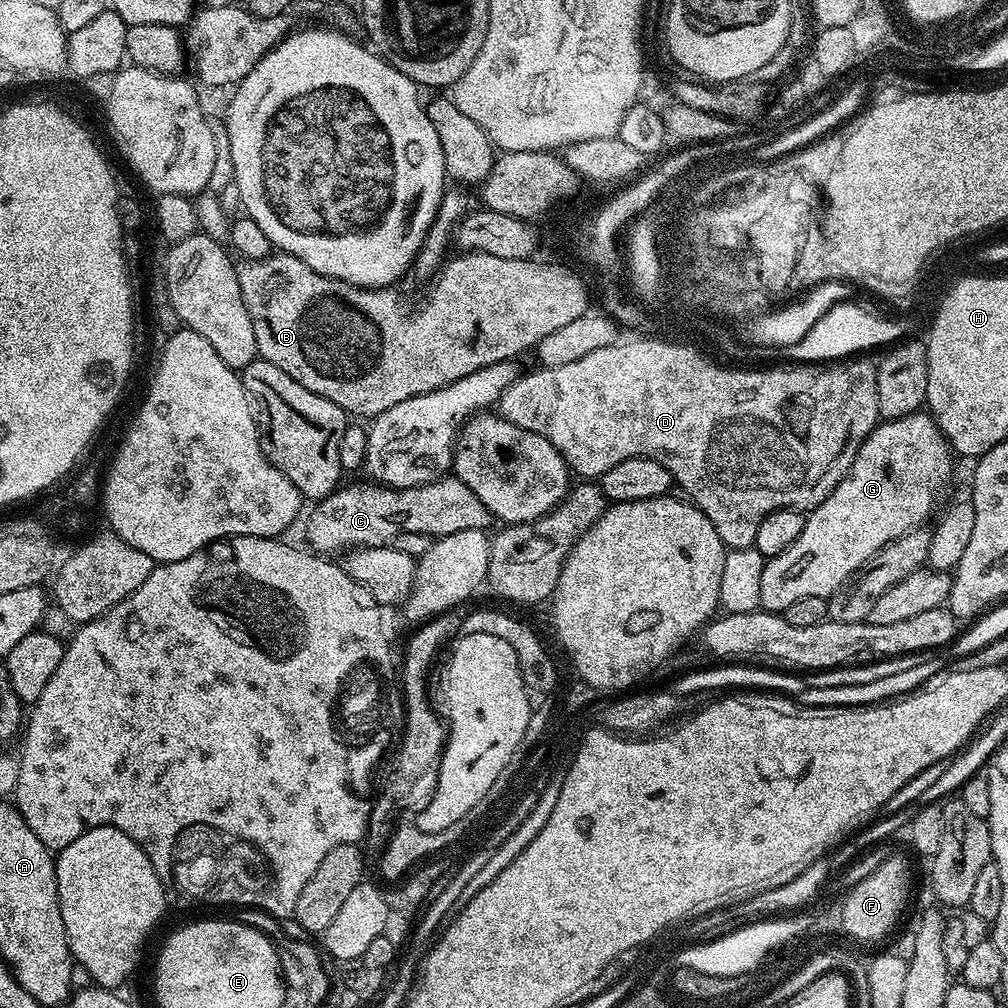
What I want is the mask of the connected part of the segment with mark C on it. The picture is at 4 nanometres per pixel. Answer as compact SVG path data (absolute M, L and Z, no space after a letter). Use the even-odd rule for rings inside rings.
M449 474L417 488L385 488L382 484L363 482L337 487L325 500L311 505L312 513L304 524L307 547L316 554L347 553L354 548L382 548L400 531L414 531L431 538L455 534L460 530L487 529L494 517L486 506L462 482Z

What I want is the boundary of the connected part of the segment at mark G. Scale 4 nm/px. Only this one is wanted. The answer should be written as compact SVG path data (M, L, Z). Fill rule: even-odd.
M927 411L911 412L909 416L897 420L877 423L876 429L862 442L842 482L834 486L826 502L807 513L798 542L782 550L782 554L765 559L761 576L760 608L765 612L783 614L786 606L801 598L832 596L841 591L863 569L864 563L891 540L923 529L927 525L924 523L937 515L936 503L948 492L948 483L952 480L952 460L954 461L954 453L947 437Z

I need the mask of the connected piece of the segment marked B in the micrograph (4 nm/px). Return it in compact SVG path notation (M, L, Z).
M471 250L456 255L453 255L436 273L431 281L432 289L429 290L424 305L414 309L413 312L407 312L404 308L396 308L395 291L397 289L395 287L359 288L353 284L342 282L338 278L318 274L314 270L310 270L310 266L306 266L306 262L285 252L277 251L275 254L265 256L262 260L249 260L241 263L238 268L238 286L242 290L242 302L246 302L250 322L254 322L257 353L274 366L278 366L278 370L286 370L286 374L290 374L290 378L294 378L294 382L306 386L306 390L310 390L314 394L322 394L322 398L337 404L349 417L364 418L360 416L368 416L367 418L374 418L406 398L426 394L430 390L446 386L458 378L466 378L470 374L474 374L474 370L482 370L482 366L490 366L503 360L519 357L519 352L524 352L527 348L528 351L535 349L536 343L542 338L546 338L546 334L554 334L554 330L559 330L561 326L567 326L568 323L574 322L574 318L582 318L582 314L589 311L588 288L584 285L583 278L578 273L563 268L560 264L543 264L540 258L530 260L494 258L494 254Z

